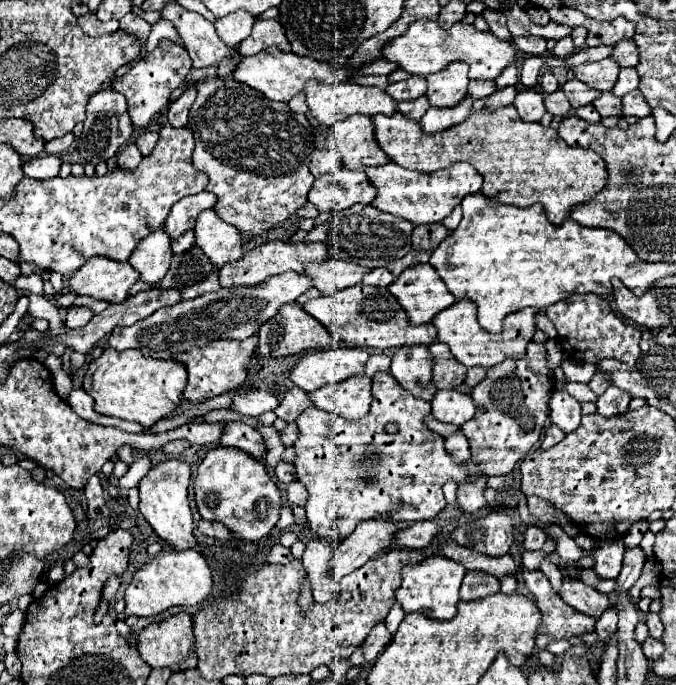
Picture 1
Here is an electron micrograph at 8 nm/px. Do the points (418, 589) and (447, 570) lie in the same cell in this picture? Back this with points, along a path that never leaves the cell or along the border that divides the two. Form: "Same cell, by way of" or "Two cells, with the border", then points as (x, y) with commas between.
Same cell, by way of (435, 578)

